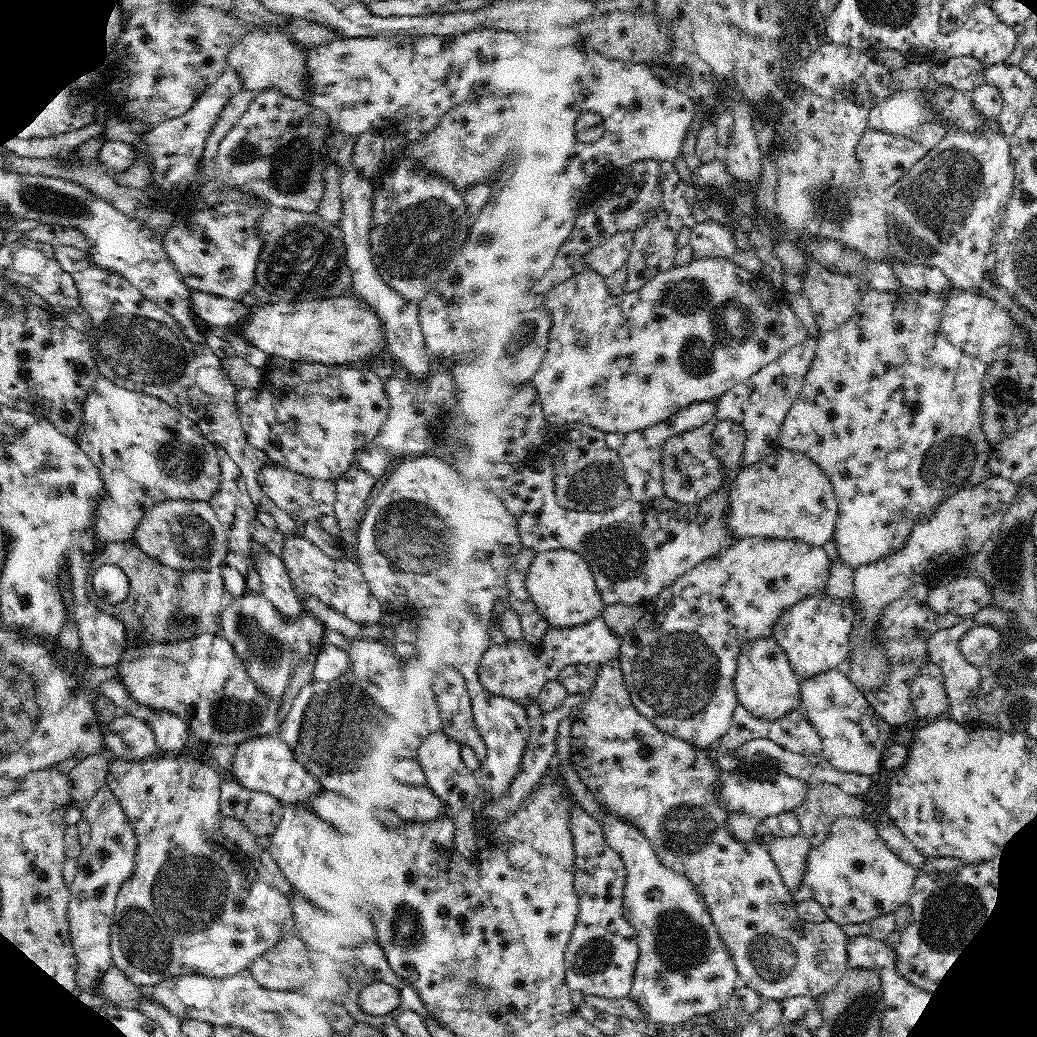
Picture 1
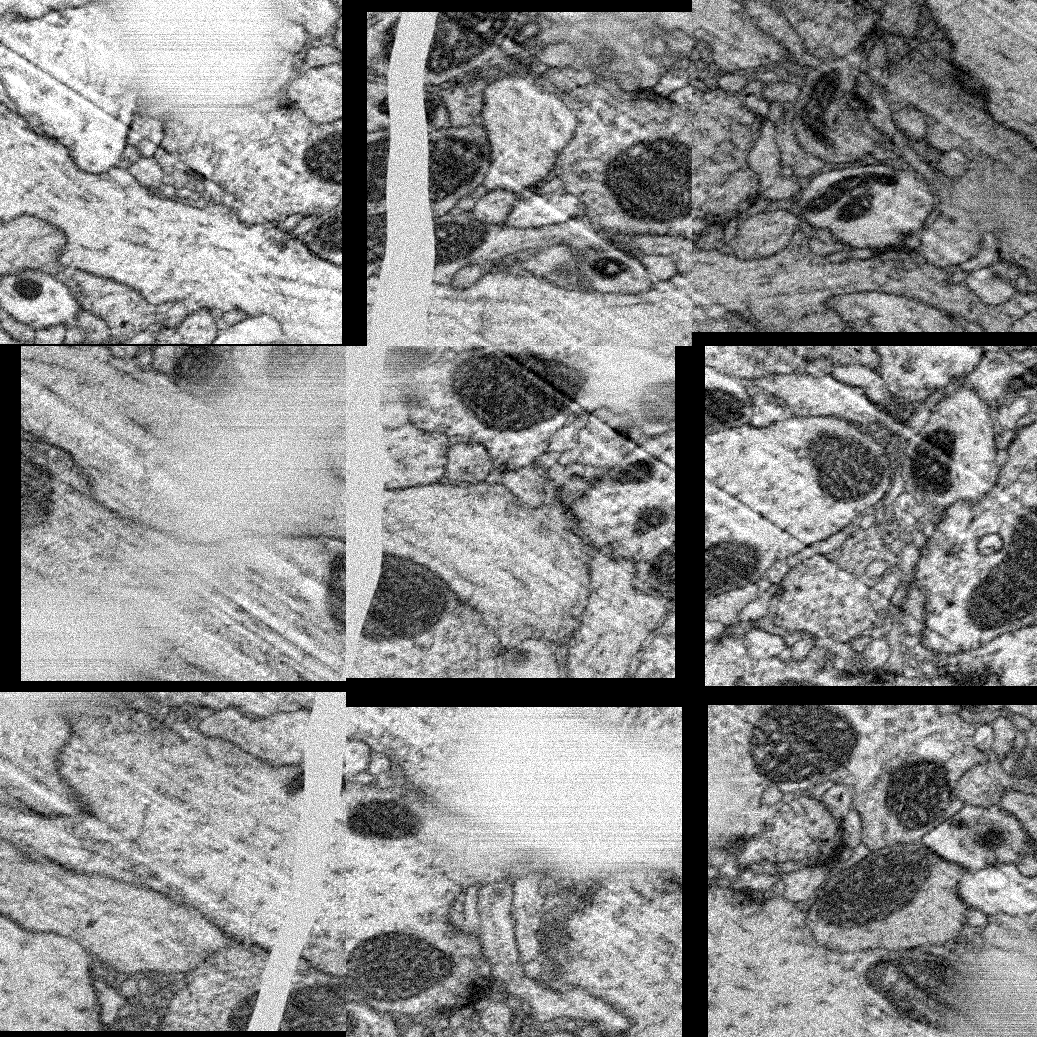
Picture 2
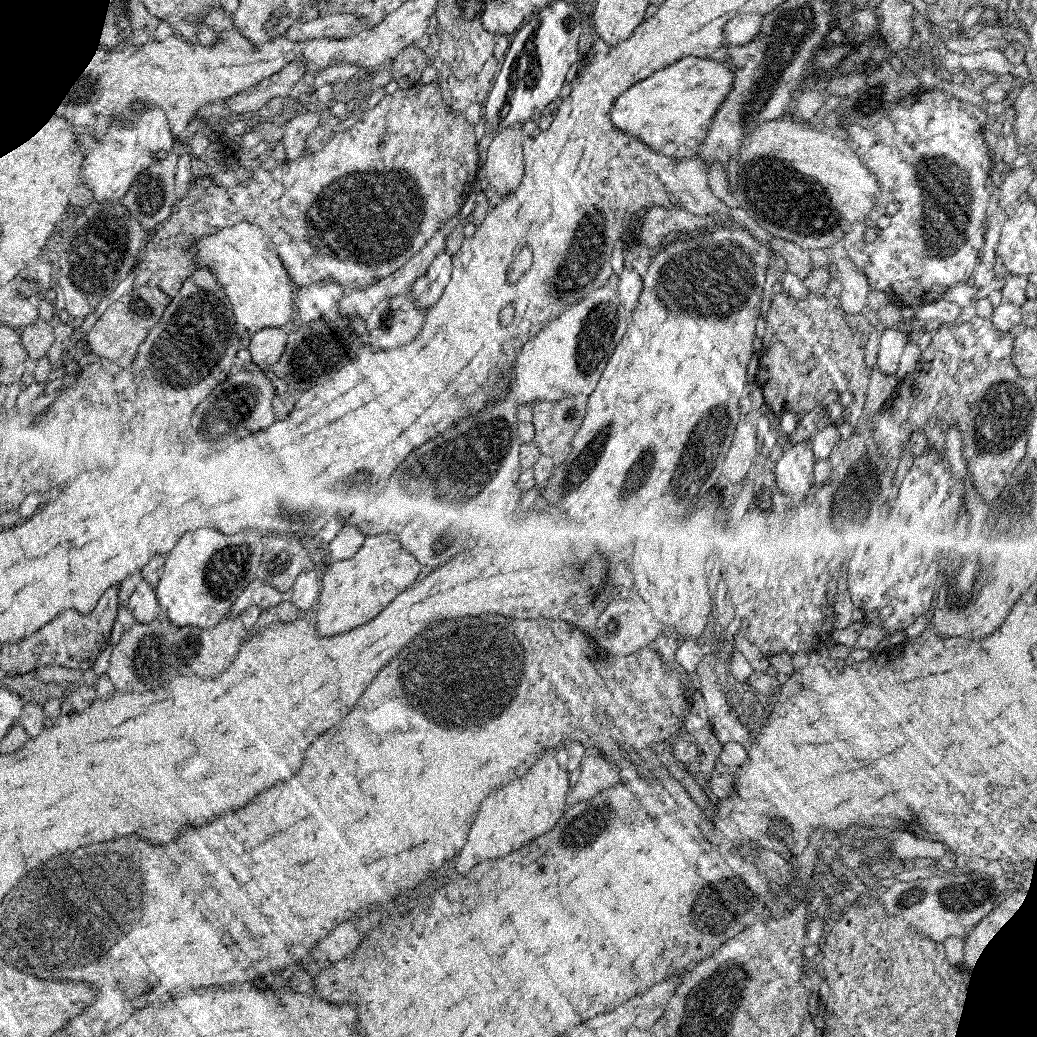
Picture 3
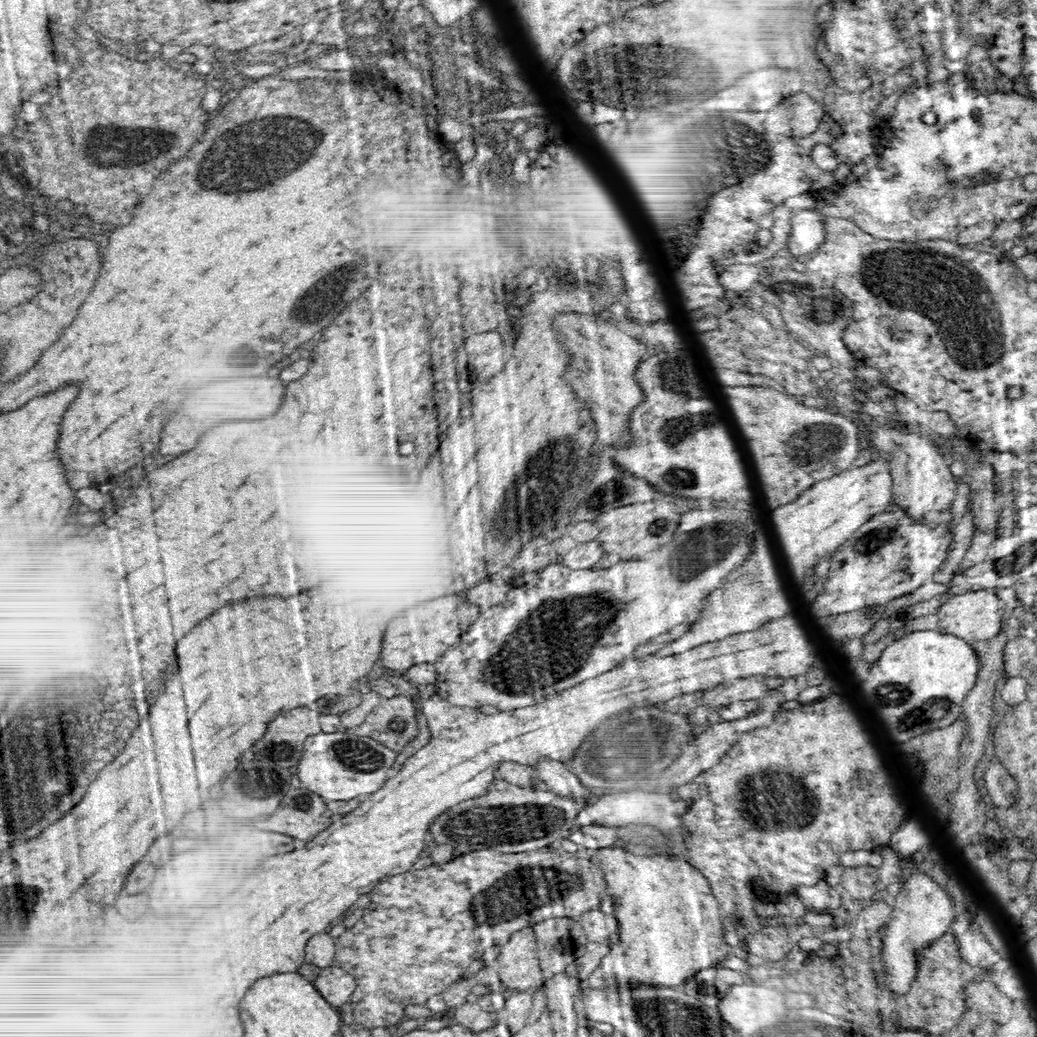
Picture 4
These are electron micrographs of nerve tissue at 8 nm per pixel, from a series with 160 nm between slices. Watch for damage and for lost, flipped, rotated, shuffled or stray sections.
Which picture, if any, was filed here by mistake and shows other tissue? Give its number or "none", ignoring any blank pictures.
1

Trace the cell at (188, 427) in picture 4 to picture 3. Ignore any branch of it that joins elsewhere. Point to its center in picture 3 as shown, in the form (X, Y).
(507, 819)

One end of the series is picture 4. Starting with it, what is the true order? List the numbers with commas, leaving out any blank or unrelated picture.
4, 2, 3

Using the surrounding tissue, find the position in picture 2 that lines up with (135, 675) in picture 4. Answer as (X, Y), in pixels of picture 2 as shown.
(110, 513)

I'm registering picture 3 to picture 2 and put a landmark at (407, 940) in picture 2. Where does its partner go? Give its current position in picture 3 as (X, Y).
(723, 871)

